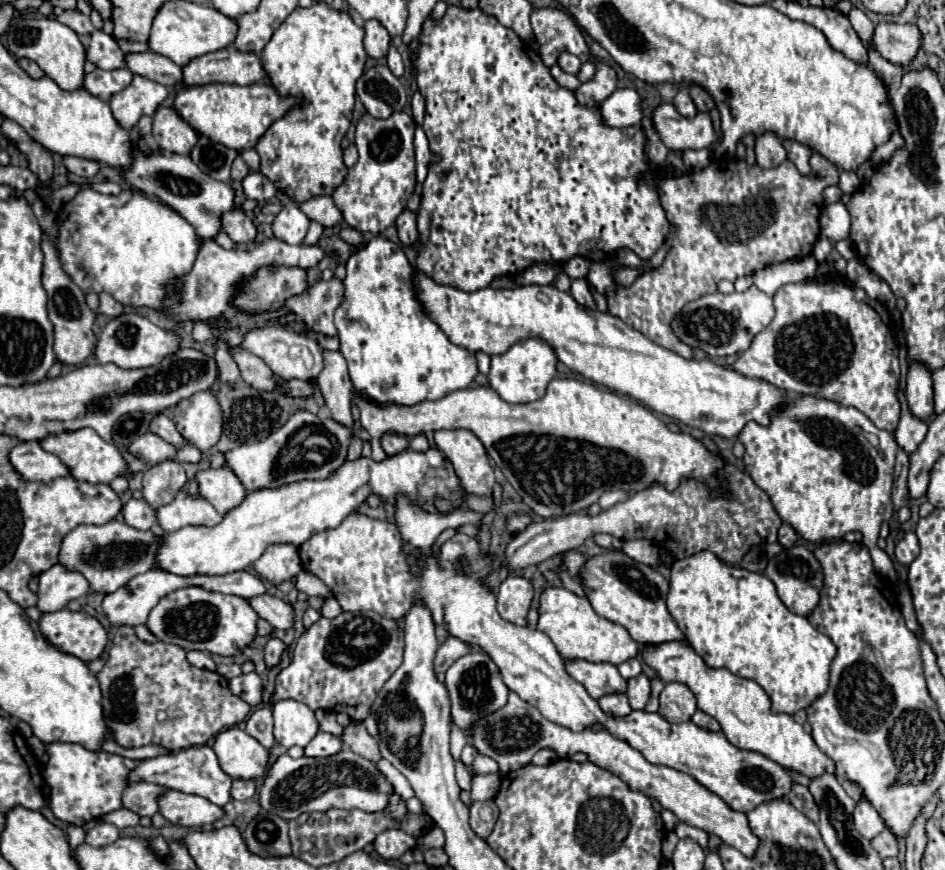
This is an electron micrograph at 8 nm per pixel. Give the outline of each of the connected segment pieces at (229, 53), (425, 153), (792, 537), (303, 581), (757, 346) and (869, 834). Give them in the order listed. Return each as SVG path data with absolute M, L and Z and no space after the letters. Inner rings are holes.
M233 46L193 58L189 64L183 66L185 86L199 86L199 84L211 84L211 82L253 84L265 78L267 74L261 68L259 56L237 52Z
M415 126L415 158L417 158L417 182L423 182L427 176L427 166L431 160L427 136L421 126Z
M783 524L783 526L779 528L779 542L781 542L785 548L789 548L789 546L795 544L795 540L797 540L797 532L795 532L789 524Z
M299 572L297 574L297 582L295 582L295 588L299 592L305 592L307 596L319 596L319 598L329 598L329 590L327 586L313 574L309 572Z
M819 276L799 284L785 284L773 294L773 304L775 318L771 324L759 332L751 346L727 368L747 378L767 380L785 392L811 394L839 402L843 406L853 406L863 412L877 428L895 432L901 410L897 400L899 350L893 338L887 308L875 300L869 300L864 290L846 285L837 276Z
M861 798L855 806L855 812L853 812L853 822L855 822L855 828L861 836L865 836L867 840L871 840L873 836L877 836L877 832L885 830L885 824L881 820L881 816L877 814L877 810L865 800Z

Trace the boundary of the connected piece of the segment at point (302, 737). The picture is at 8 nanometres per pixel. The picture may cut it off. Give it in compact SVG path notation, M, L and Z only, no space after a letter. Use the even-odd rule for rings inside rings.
M281 700L273 706L273 720L275 740L285 746L301 746L305 748L311 738L319 732L317 718L313 710L297 700Z

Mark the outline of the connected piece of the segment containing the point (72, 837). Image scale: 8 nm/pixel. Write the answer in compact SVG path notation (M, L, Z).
M69 824L69 826L67 826L67 842L69 842L71 848L77 848L79 844L85 842L85 830L83 830L81 826Z

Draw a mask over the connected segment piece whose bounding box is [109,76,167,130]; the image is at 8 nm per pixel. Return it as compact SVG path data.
M133 76L133 82L127 88L109 98L109 106L113 118L125 130L131 130L143 114L153 116L165 98L167 98L165 86L153 80L145 80L143 76Z

